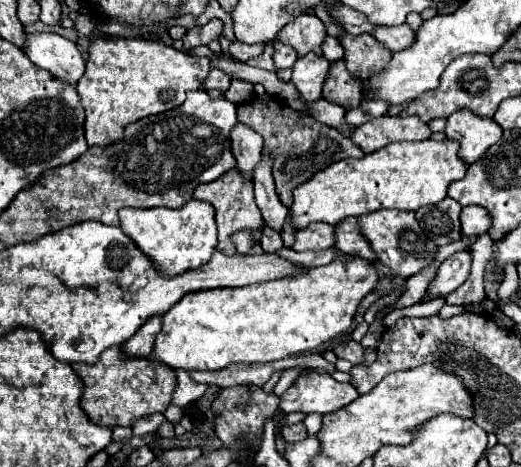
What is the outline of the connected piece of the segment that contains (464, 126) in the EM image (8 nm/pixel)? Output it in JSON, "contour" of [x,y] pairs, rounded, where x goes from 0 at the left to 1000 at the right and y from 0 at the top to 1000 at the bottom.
{"contour":[[[875,238],[860,251],[856,293],[883,310],[879,336],[906,353],[964,293],[964,276],[944,255],[917,255],[906,238]]]}

